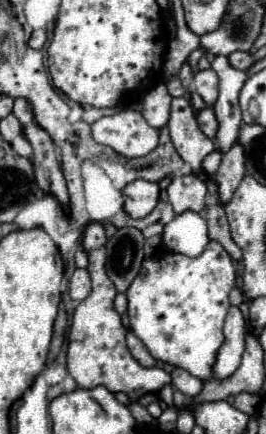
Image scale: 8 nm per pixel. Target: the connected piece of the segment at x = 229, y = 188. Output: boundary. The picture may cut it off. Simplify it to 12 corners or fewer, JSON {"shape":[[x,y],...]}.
{"shape":[[235,143],[215,173],[219,203],[231,201],[245,175],[243,147]]}

